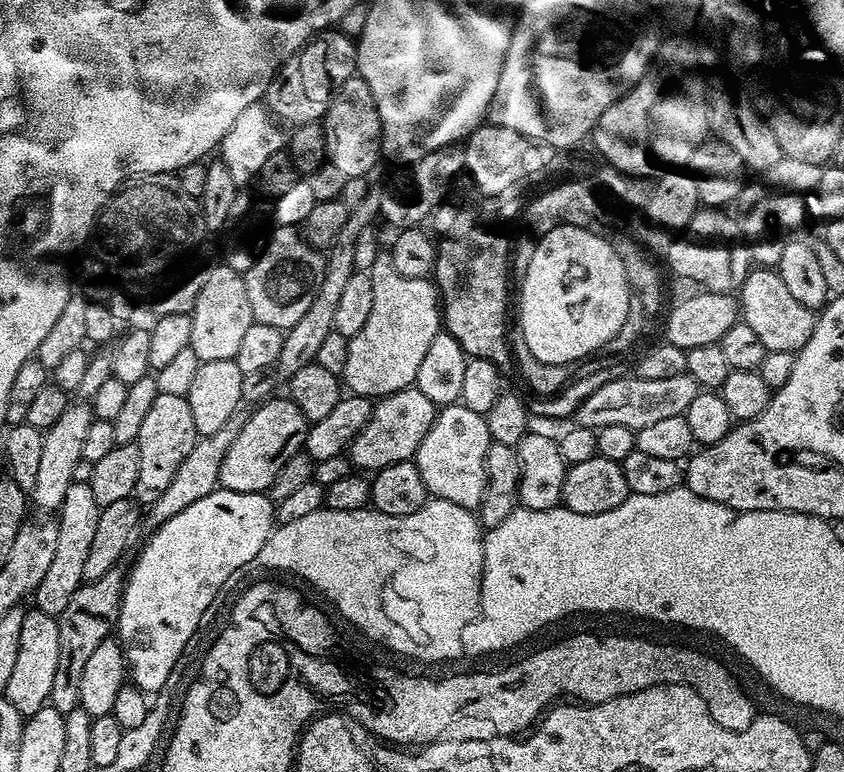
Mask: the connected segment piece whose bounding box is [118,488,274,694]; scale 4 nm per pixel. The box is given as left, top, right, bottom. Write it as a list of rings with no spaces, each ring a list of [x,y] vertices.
[[[219,488],[159,525],[141,550],[132,573],[127,573],[120,603],[118,639],[124,647],[131,683],[133,680],[144,692],[155,694],[166,686],[170,670],[192,636],[190,628],[196,624],[198,604],[202,604],[204,512],[212,512],[224,500],[236,500],[236,508],[228,508],[228,516],[236,512],[236,567],[245,569],[261,555],[272,532],[274,504],[265,493],[238,493]]]

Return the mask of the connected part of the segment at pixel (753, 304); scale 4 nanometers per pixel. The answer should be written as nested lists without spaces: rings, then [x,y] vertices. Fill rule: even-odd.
[[[752,270],[738,289],[738,312],[742,322],[758,334],[765,352],[799,352],[816,329],[817,317],[811,309],[791,297],[782,283],[779,271]],[[760,271],[760,272],[756,272]]]

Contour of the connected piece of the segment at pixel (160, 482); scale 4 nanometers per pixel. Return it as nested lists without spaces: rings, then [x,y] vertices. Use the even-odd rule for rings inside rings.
[[[160,392],[146,413],[146,419],[142,421],[135,443],[138,446],[138,482],[132,496],[141,505],[150,506],[160,497],[162,490],[168,489],[174,474],[178,474],[178,466],[182,466],[186,454],[194,450],[197,439],[188,397]]]

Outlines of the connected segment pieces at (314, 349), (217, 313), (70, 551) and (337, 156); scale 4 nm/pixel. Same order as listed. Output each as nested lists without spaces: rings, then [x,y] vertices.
[[[368,190],[365,191],[361,205],[349,211],[346,226],[342,226],[342,234],[338,234],[338,242],[327,253],[324,261],[322,286],[318,290],[318,294],[314,294],[314,302],[310,302],[310,310],[306,310],[306,314],[302,314],[302,318],[298,318],[298,322],[294,322],[294,326],[283,333],[284,341],[282,342],[281,354],[278,355],[275,371],[277,373],[281,372],[284,378],[297,374],[298,370],[301,370],[307,364],[316,363],[319,347],[326,340],[326,334],[330,334],[335,326],[334,314],[338,307],[338,298],[341,297],[346,282],[356,272],[354,242],[358,242],[358,234],[361,234],[364,228],[377,223],[378,217],[381,215],[380,202],[381,193]]]
[[[220,262],[217,268],[207,269],[202,290],[198,290],[198,302],[194,302],[190,315],[190,346],[194,354],[198,354],[198,358],[204,362],[235,360],[241,339],[254,323],[244,273],[234,270],[227,262]]]
[[[73,483],[66,490],[66,498],[62,498],[58,509],[58,547],[54,550],[54,558],[46,575],[34,593],[34,608],[38,611],[59,618],[62,610],[66,610],[70,598],[85,583],[82,569],[86,567],[86,558],[90,555],[90,545],[98,527],[101,506],[94,502],[94,490],[87,483]]]
[[[359,74],[346,78],[336,89],[322,127],[328,147],[327,163],[338,166],[345,176],[367,177],[368,171],[382,160],[378,106],[374,106],[374,94],[370,94],[370,86]]]

